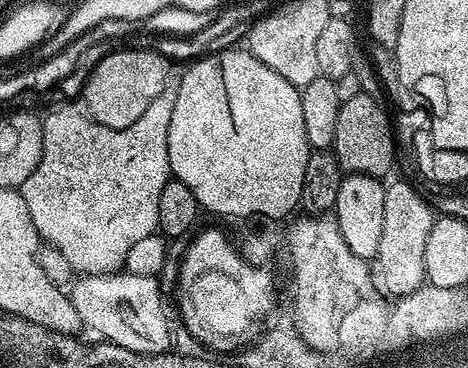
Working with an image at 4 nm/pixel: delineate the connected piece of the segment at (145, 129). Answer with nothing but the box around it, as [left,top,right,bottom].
[20,85,177,275]

